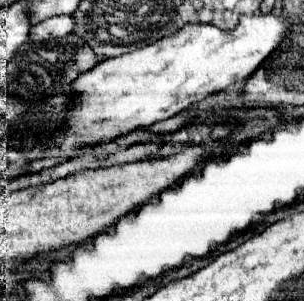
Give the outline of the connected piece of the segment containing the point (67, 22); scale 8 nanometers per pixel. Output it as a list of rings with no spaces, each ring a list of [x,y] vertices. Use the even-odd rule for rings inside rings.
[[[53,16],[51,20],[35,24],[29,32],[29,40],[31,42],[59,40],[71,32],[73,32],[73,16]]]

